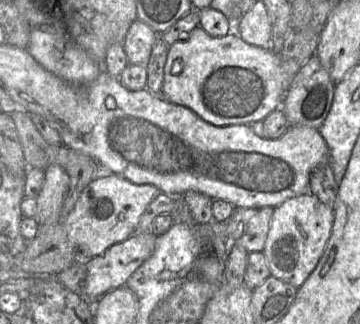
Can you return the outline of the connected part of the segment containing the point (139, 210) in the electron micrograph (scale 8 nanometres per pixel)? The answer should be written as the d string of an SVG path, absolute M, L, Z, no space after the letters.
M116 174L90 182L63 223L67 237L76 247L79 258L94 258L110 246L133 235L141 215L159 193L161 191L154 185L137 185Z

